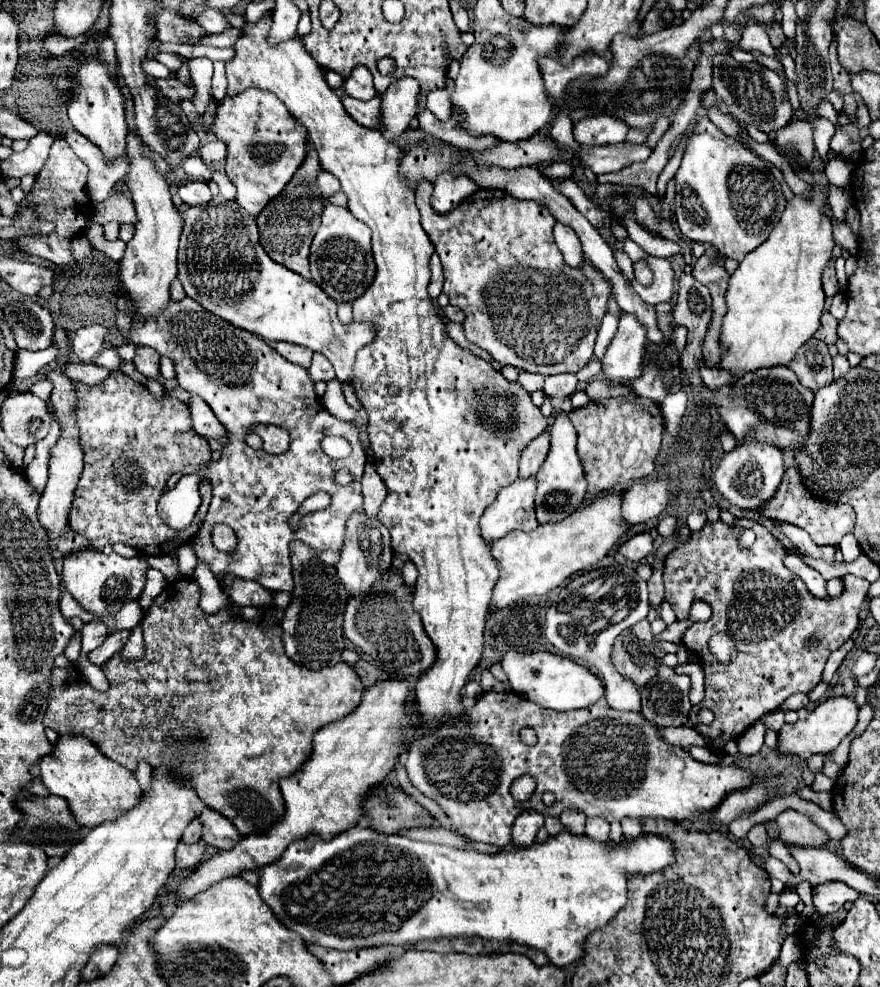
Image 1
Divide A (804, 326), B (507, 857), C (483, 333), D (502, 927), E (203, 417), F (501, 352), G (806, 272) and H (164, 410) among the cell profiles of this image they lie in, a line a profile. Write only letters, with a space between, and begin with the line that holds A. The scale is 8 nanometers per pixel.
A G
B D
C F
E
H

